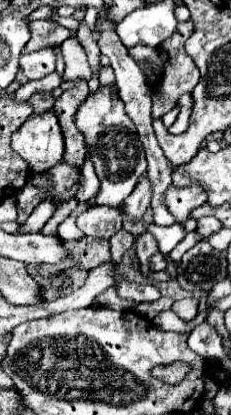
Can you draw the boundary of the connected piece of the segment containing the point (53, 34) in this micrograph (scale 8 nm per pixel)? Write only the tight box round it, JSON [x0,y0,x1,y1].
[27,21,69,53]

